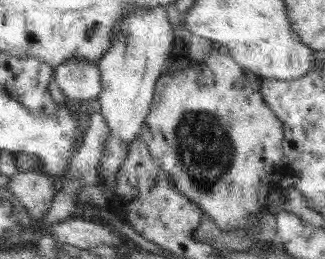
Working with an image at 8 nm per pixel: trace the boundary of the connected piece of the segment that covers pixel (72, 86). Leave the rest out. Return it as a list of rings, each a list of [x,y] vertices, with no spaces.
[[[81,58],[66,59],[57,66],[53,82],[76,104],[98,99],[102,88],[98,64]]]

